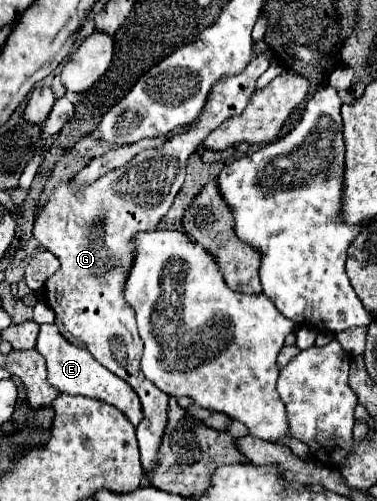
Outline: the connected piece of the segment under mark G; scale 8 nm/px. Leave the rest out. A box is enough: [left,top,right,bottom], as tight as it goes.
[35,55,271,481]

